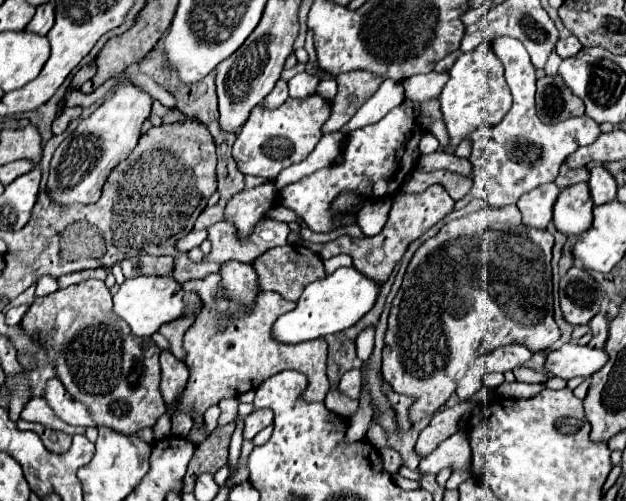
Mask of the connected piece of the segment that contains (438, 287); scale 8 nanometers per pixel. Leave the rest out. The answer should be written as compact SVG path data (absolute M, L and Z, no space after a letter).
M511 204L503 208L487 206L475 214L447 222L437 236L429 238L415 252L390 309L381 366L381 374L393 392L417 398L409 410L413 424L431 416L449 400L469 362L479 358L479 354L507 344L523 344L531 352L541 352L559 340L561 332L553 320L551 248L553 236L547 230L525 226L519 208Z

